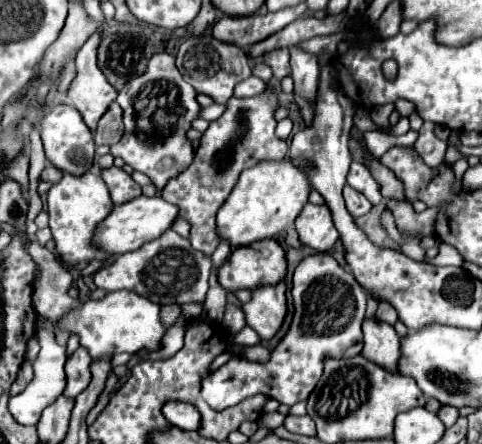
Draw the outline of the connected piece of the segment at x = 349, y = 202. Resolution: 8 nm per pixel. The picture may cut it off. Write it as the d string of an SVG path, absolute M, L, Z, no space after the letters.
M349 185L343 187L343 199L345 199L347 211L349 211L353 217L361 217L361 215L369 213L369 209L371 209L371 203L369 203L359 191L355 191L355 189L349 187Z

